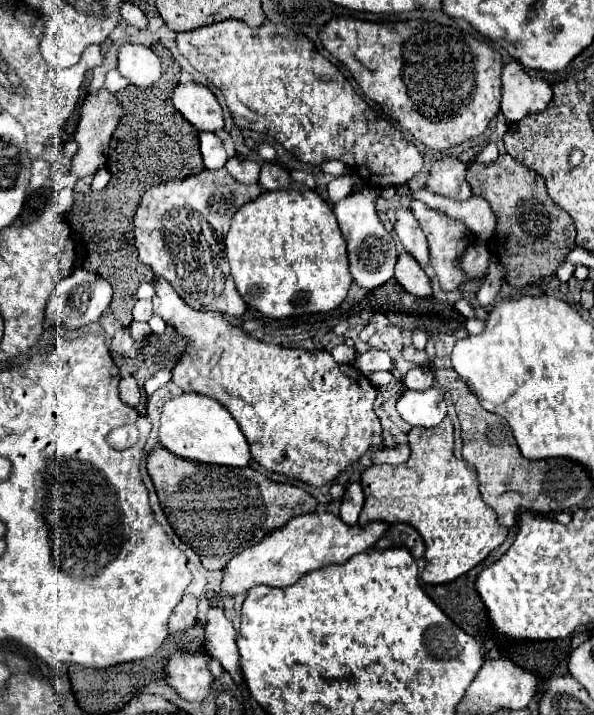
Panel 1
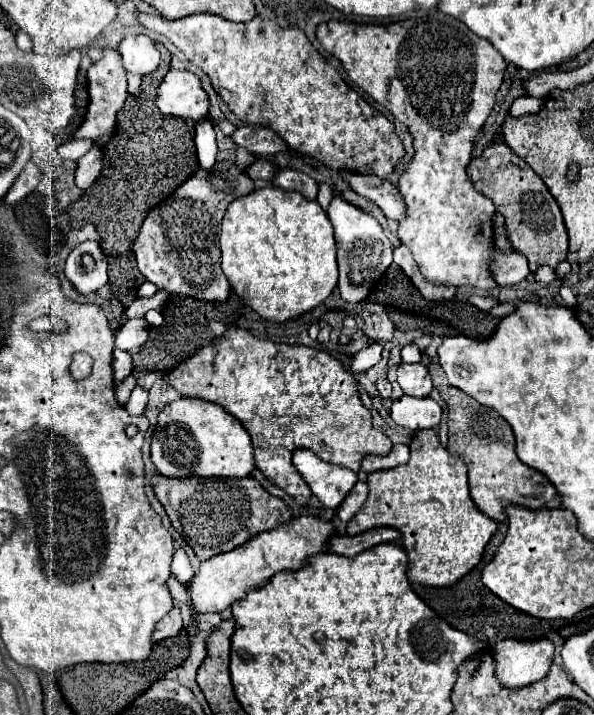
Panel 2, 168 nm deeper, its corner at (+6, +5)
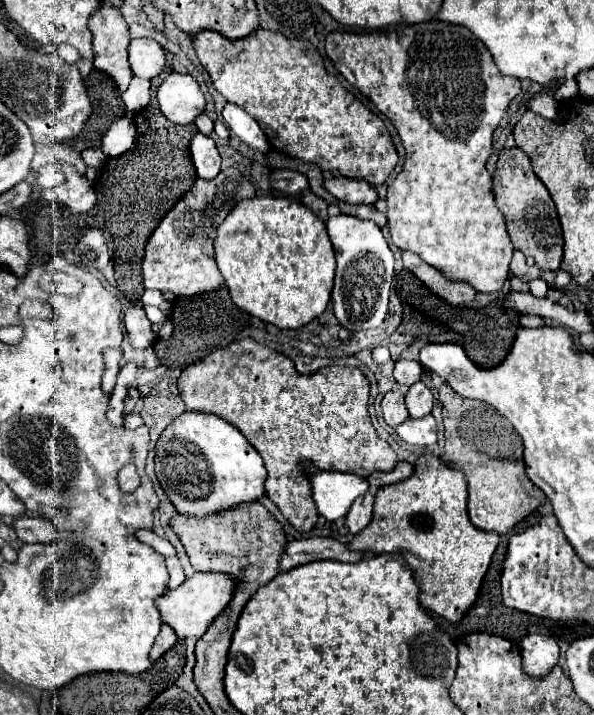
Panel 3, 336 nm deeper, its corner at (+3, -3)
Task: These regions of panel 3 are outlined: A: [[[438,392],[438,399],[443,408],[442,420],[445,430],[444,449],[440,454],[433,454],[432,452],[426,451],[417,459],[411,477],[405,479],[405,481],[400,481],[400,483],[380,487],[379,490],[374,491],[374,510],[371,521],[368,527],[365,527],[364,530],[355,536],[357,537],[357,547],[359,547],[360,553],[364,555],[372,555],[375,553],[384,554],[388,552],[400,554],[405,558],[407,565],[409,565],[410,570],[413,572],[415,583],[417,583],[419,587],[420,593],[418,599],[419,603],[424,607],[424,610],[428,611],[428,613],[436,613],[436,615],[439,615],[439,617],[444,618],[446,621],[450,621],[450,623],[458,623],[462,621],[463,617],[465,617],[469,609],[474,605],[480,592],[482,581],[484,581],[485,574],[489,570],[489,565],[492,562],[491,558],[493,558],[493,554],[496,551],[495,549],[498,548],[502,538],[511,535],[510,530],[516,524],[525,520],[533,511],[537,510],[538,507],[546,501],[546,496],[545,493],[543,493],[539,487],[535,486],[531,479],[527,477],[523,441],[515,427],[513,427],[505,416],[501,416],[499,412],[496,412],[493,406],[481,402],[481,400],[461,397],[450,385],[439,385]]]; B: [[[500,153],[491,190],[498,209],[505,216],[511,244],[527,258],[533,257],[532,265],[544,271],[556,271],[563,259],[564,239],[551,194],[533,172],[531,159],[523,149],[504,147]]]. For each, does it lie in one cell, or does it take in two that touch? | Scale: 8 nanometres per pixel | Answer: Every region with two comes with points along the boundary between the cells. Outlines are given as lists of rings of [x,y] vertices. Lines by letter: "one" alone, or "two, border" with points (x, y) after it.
A: two, border (440, 454), (466, 480), (466, 510), (470, 522), (480, 530), (495, 532), (501, 538)
B: one

